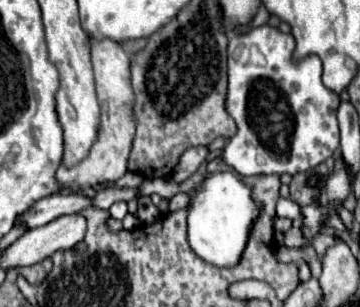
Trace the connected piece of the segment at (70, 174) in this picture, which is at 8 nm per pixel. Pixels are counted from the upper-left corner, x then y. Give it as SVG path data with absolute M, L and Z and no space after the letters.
M101 40L91 42L91 62L95 72L95 84L97 84L97 98L101 106L101 138L93 144L93 150L85 158L85 162L79 162L73 166L73 170L65 170L65 166L59 166L57 180L71 190L91 188L99 186L101 182L115 182L127 172L127 160L131 152L131 142L135 138L135 94L131 86L131 68L129 68L129 56L127 52L113 40Z

